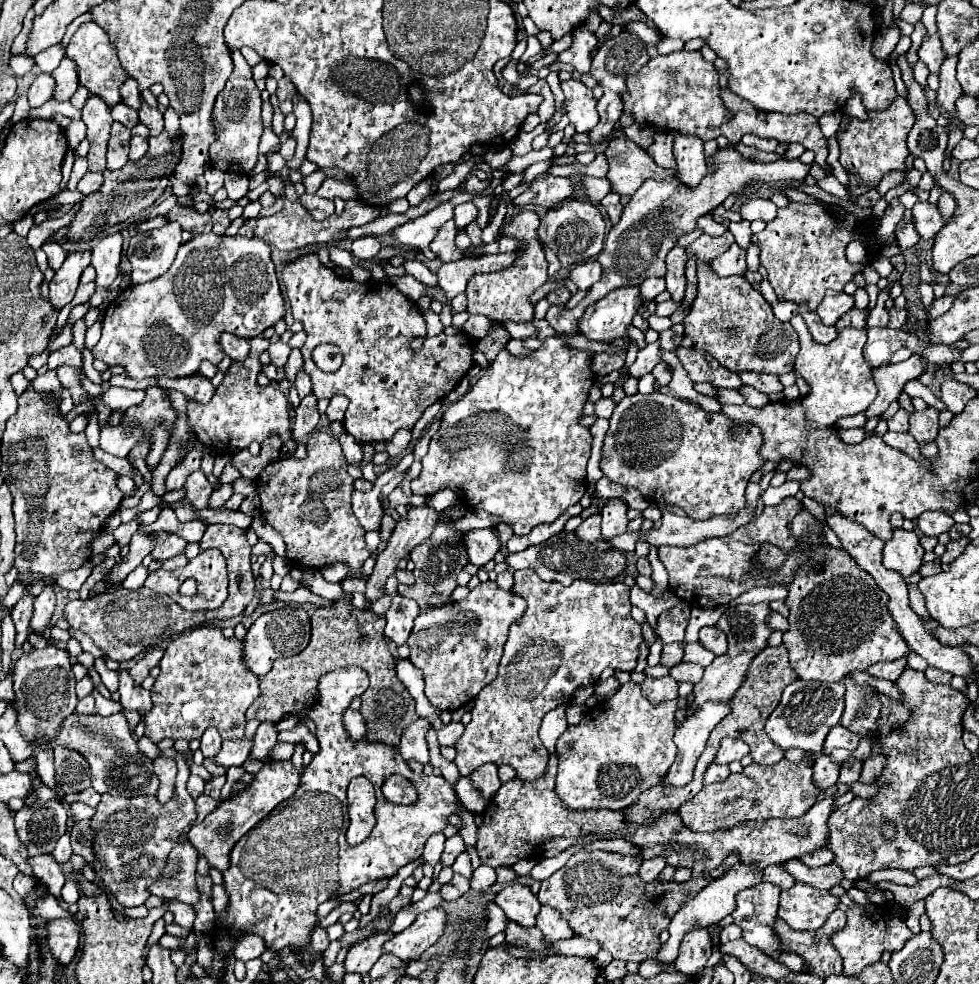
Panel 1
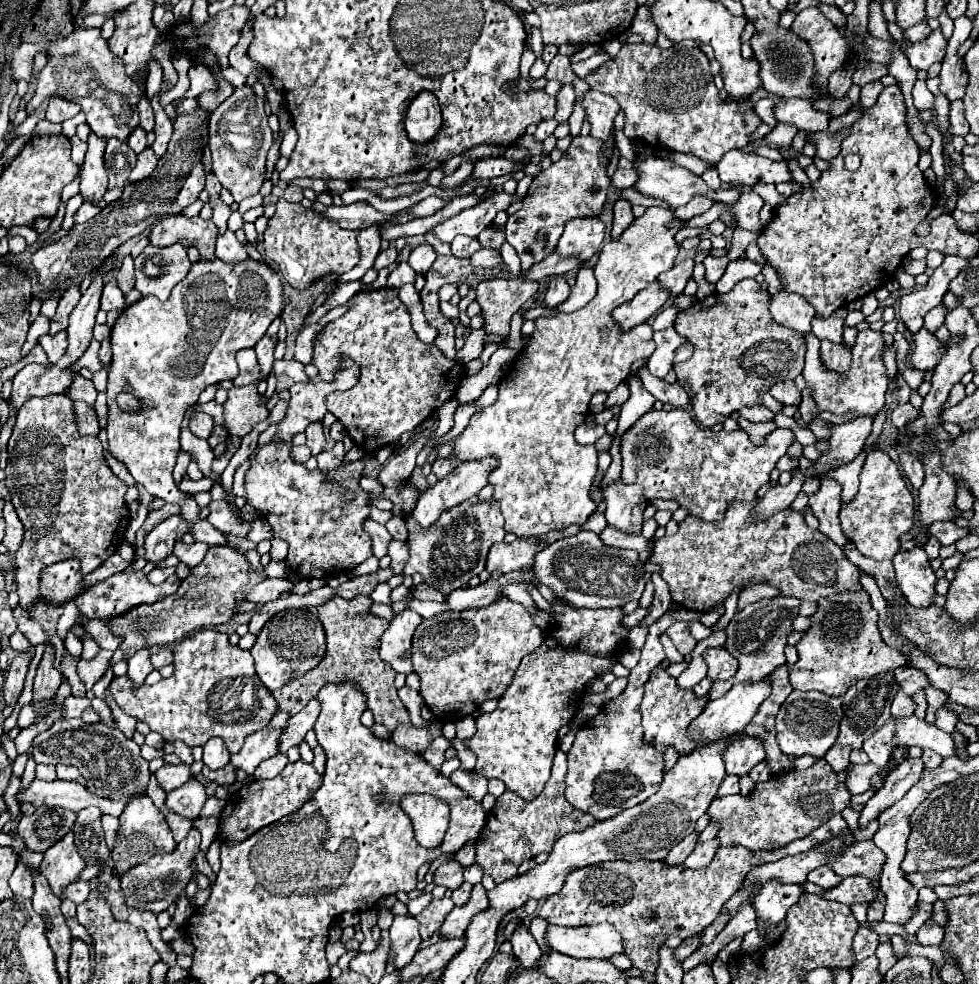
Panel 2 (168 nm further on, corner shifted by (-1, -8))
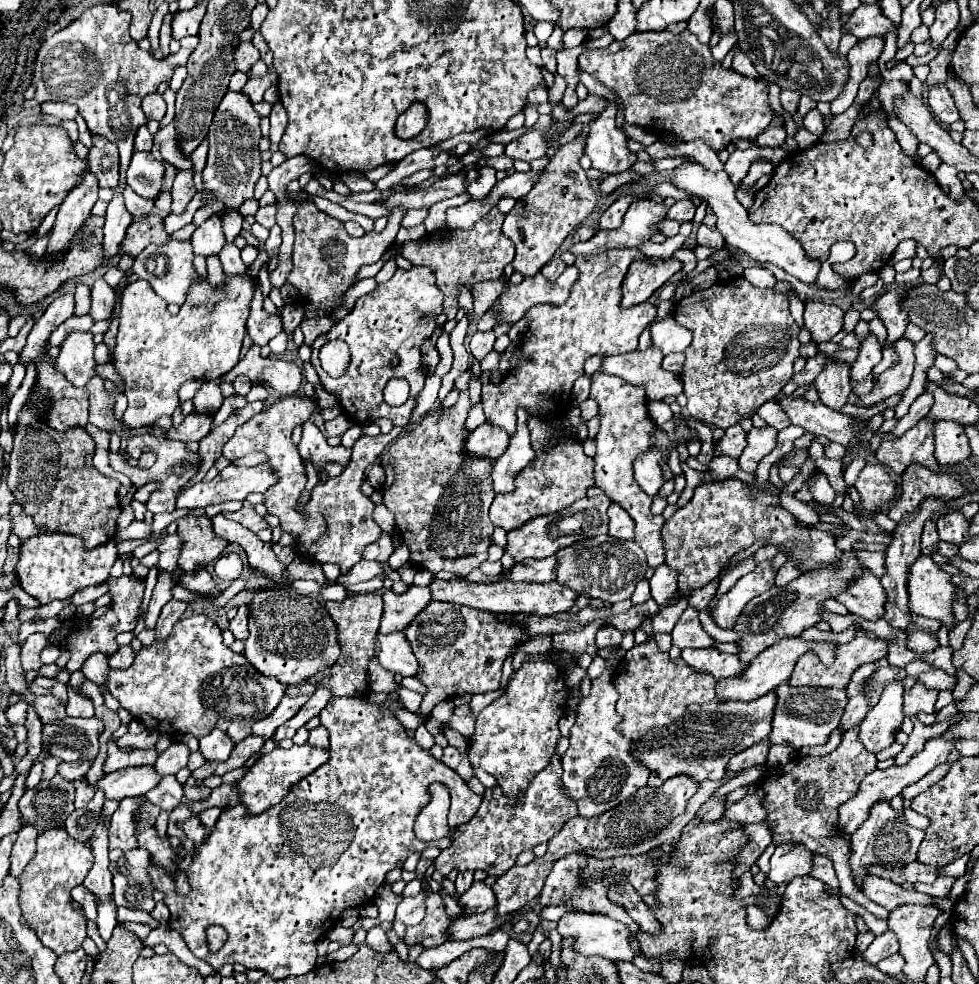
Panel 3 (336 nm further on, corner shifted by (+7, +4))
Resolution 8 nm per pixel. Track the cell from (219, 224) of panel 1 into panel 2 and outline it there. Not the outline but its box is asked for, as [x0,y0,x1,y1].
[215,230,249,262]

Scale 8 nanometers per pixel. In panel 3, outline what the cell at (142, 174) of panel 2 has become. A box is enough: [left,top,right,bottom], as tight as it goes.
[127,150,165,200]

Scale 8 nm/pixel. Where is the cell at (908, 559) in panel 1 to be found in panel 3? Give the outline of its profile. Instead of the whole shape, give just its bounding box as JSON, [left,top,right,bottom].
[907,554,955,628]

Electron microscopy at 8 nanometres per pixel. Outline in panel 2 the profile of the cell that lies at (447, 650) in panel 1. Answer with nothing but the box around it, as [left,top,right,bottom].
[413,598,545,722]

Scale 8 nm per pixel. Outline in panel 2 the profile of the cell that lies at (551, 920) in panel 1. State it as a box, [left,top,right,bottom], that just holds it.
[547,924,623,960]

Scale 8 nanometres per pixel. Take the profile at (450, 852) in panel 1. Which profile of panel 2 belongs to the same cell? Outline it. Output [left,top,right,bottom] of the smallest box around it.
[433,860,463,890]

